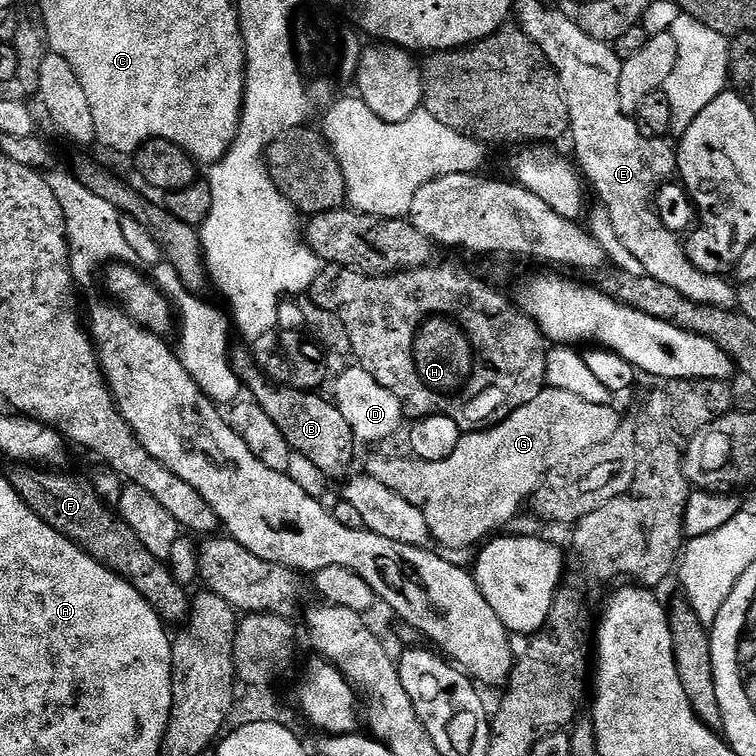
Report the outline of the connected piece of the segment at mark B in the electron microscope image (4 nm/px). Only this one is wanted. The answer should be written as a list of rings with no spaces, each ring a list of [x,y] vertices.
[[[233,351],[230,363],[239,378],[241,385],[250,391],[251,399],[274,418],[274,426],[282,430],[286,442],[293,452],[305,455],[313,462],[314,466],[334,482],[352,464],[352,455],[356,452],[358,441],[350,430],[350,422],[342,418],[342,410],[338,410],[331,399],[323,400],[316,396],[315,391],[301,390],[295,386],[281,386],[273,384],[263,372],[260,371],[259,363],[248,352]]]

